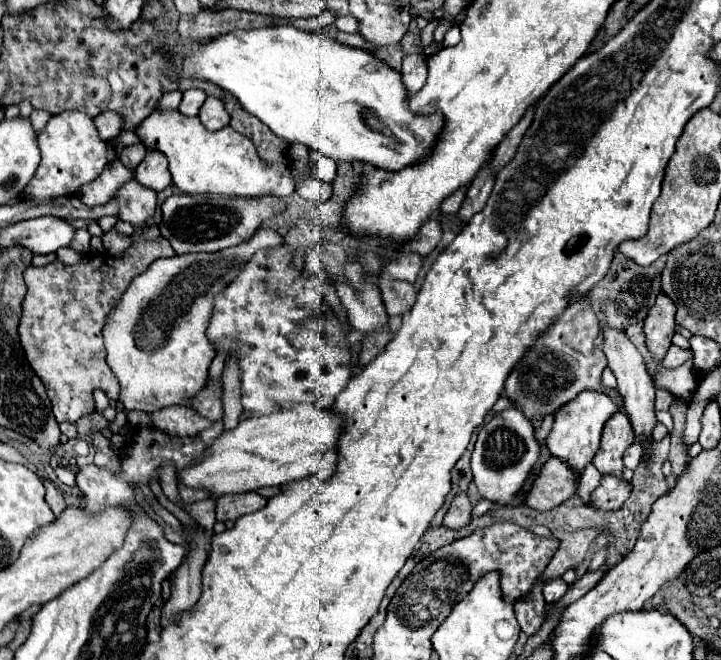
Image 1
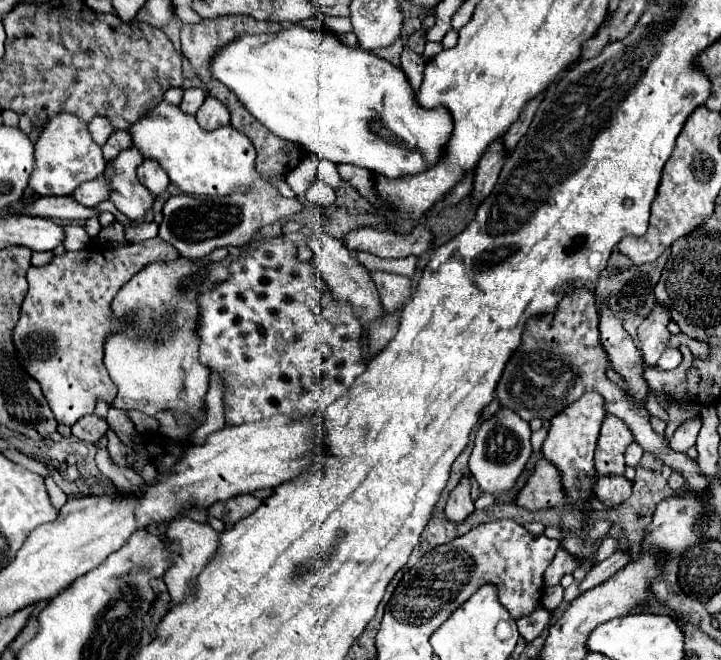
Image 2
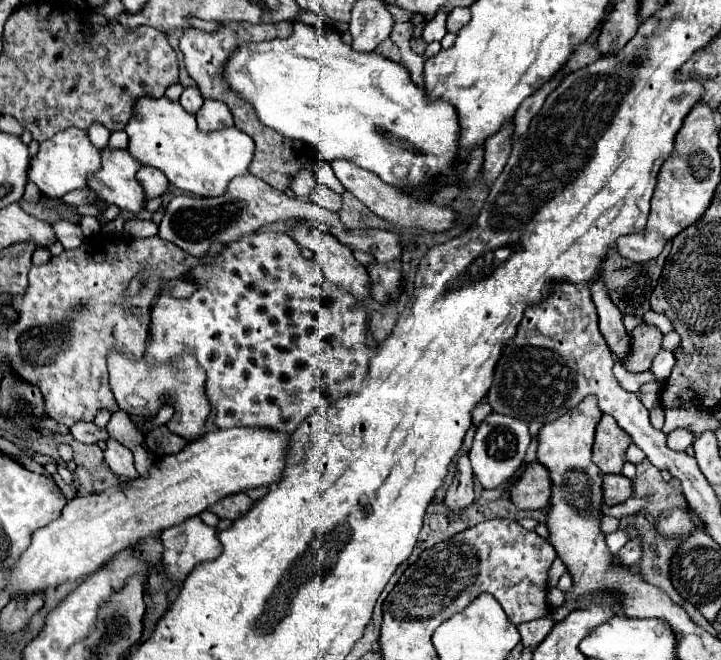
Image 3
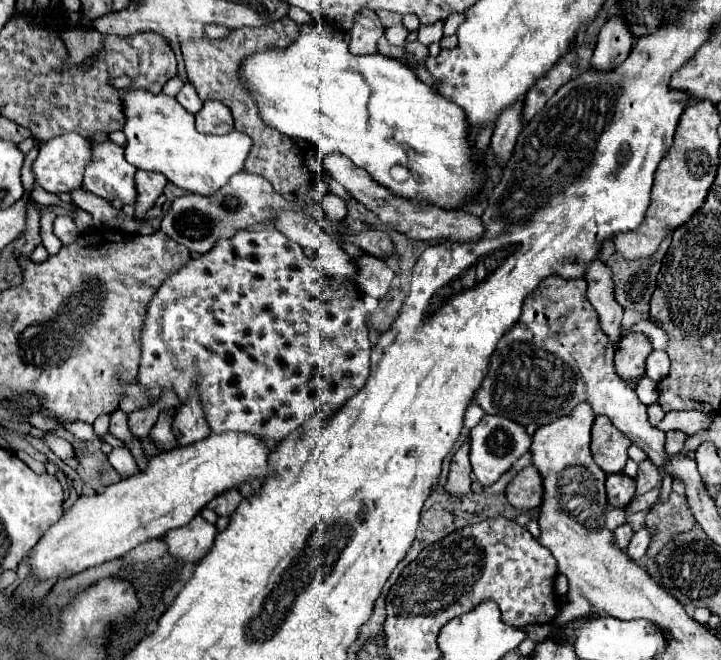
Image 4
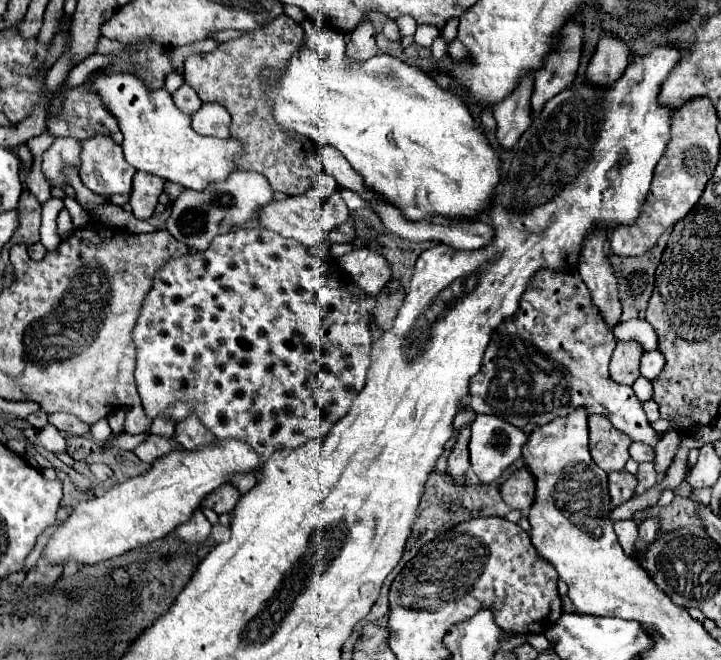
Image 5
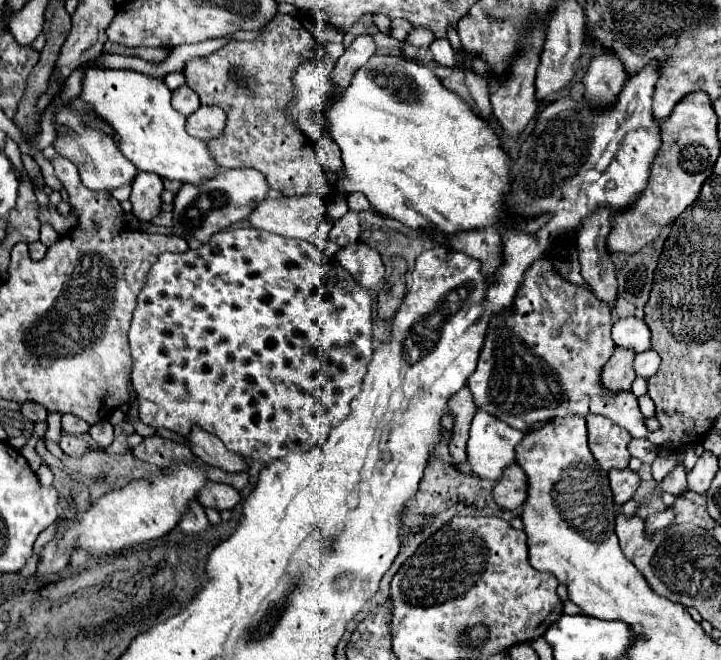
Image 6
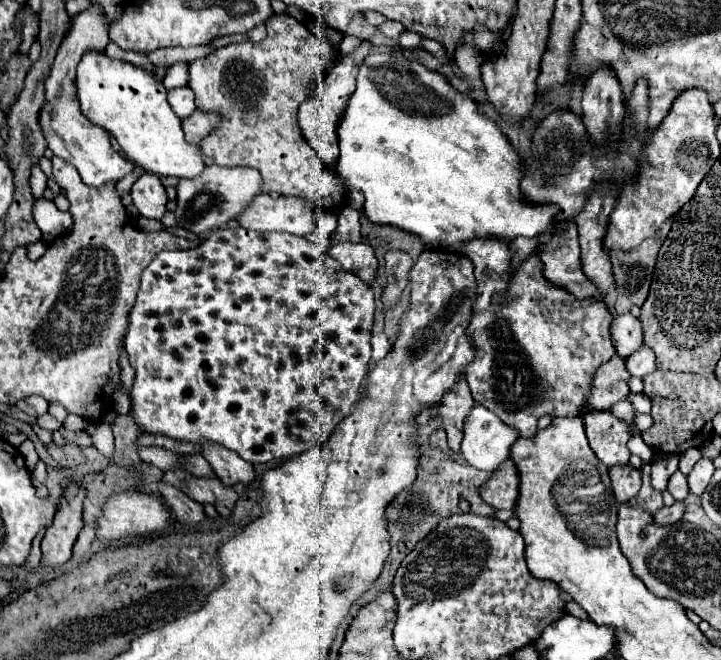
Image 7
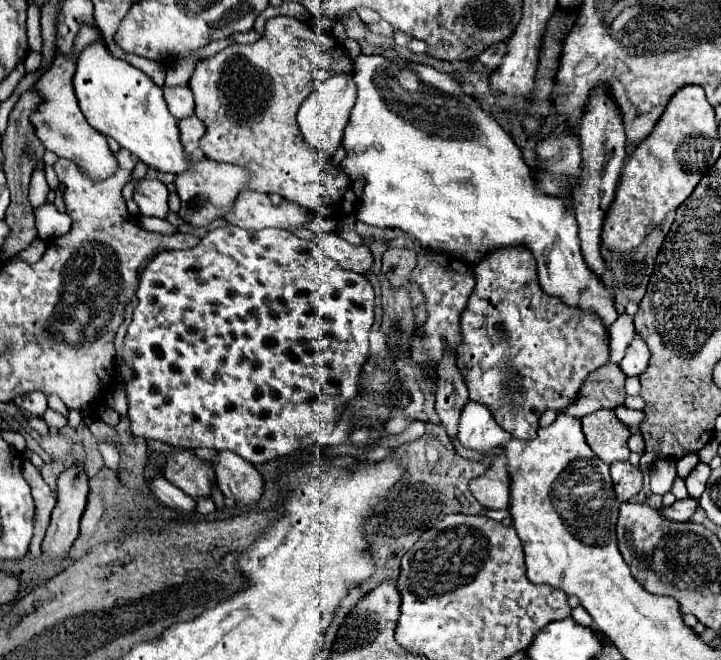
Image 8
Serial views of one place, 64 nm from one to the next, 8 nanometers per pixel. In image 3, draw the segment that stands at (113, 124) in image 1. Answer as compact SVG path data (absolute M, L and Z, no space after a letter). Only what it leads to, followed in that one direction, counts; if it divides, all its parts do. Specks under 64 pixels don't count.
M92 124L88 128L88 136L92 140L92 144L96 144L96 148L104 148L108 144L108 138L110 138L110 130L104 130L102 124Z

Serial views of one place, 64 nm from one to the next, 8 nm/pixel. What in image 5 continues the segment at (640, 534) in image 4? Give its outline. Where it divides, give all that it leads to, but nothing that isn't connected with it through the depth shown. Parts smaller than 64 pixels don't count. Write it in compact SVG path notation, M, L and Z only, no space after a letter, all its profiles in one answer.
M646 518L640 528L638 528L638 540L636 540L636 550L644 550L648 544L656 540L656 530L658 530L658 520L656 518Z

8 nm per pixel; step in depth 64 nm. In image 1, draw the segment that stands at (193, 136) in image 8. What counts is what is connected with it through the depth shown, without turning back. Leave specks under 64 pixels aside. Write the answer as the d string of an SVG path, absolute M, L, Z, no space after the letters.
M206 98L204 106L200 108L200 120L208 130L220 130L230 124L230 114L226 112L222 100Z

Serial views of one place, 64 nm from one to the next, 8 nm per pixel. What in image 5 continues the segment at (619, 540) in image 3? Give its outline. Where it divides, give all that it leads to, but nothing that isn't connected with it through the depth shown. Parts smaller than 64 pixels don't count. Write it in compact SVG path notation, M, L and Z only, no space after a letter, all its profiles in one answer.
M622 520L622 522L614 524L614 532L618 534L618 540L620 540L620 546L624 548L624 552L630 554L630 556L638 556L638 552L634 550L638 526L632 520Z

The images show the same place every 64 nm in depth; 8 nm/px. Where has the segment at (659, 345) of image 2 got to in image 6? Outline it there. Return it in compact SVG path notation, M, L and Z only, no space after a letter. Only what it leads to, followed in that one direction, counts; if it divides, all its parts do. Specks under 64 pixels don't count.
M616 348L612 358L608 360L608 364L604 366L602 372L602 380L604 384L608 384L608 388L612 388L614 392L618 390L630 390L636 372L634 372L634 358L636 352L630 348Z

